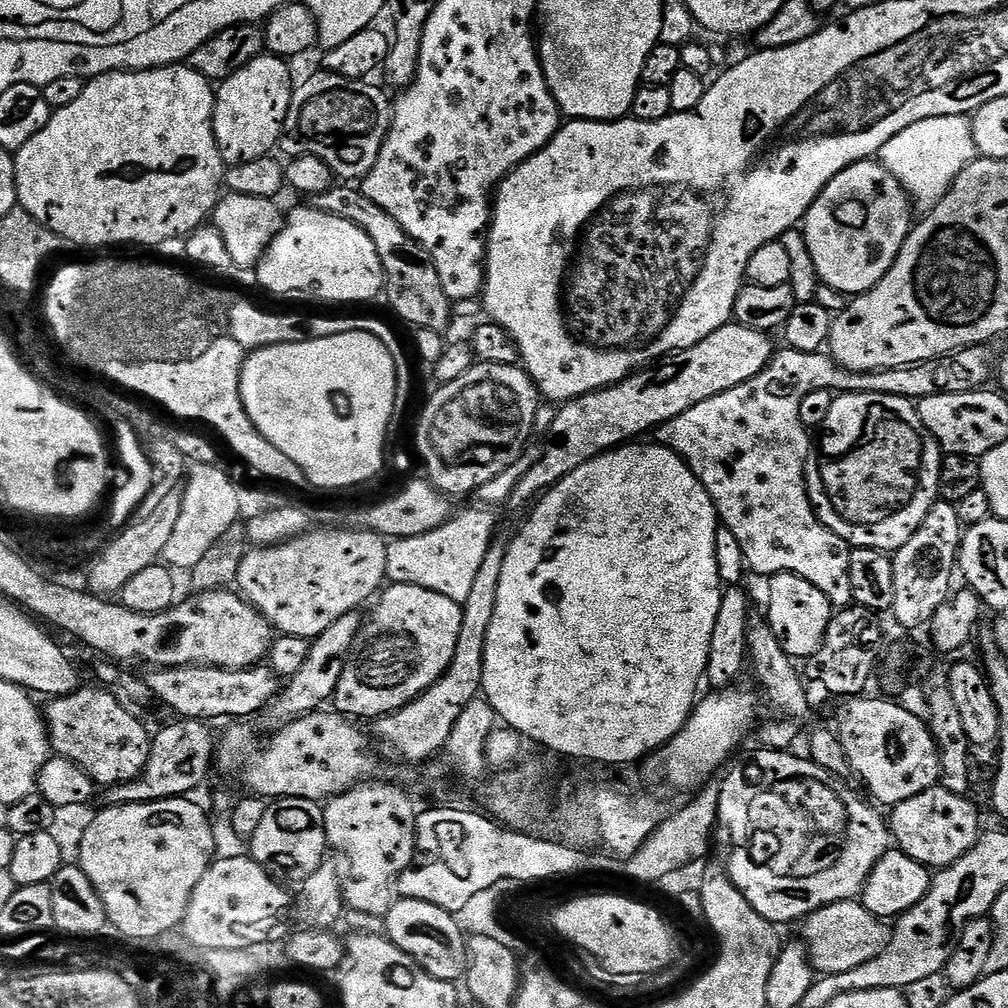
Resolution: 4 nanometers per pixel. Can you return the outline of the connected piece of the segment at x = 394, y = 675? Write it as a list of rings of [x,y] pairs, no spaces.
[[[389,583],[375,604],[372,617],[363,621],[336,687],[335,711],[349,718],[385,716],[439,682],[454,658],[458,630],[462,630],[462,605],[422,586]]]

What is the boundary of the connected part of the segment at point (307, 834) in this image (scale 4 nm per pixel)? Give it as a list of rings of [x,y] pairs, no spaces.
[[[281,796],[268,805],[266,826],[258,829],[250,841],[250,855],[257,860],[275,880],[285,885],[303,885],[306,878],[326,863],[324,852],[329,851],[324,829],[324,808],[315,800],[297,796]]]

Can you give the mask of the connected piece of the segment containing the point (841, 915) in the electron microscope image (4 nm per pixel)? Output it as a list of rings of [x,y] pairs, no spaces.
[[[859,899],[822,906],[804,917],[799,928],[799,939],[803,948],[808,951],[808,961],[820,976],[846,974],[846,970],[854,970],[854,966],[870,962],[870,958],[882,954],[890,935],[889,925],[883,919],[870,914],[870,910],[866,910]]]

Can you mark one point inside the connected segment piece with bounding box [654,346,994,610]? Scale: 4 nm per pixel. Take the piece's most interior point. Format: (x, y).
(748, 446)

